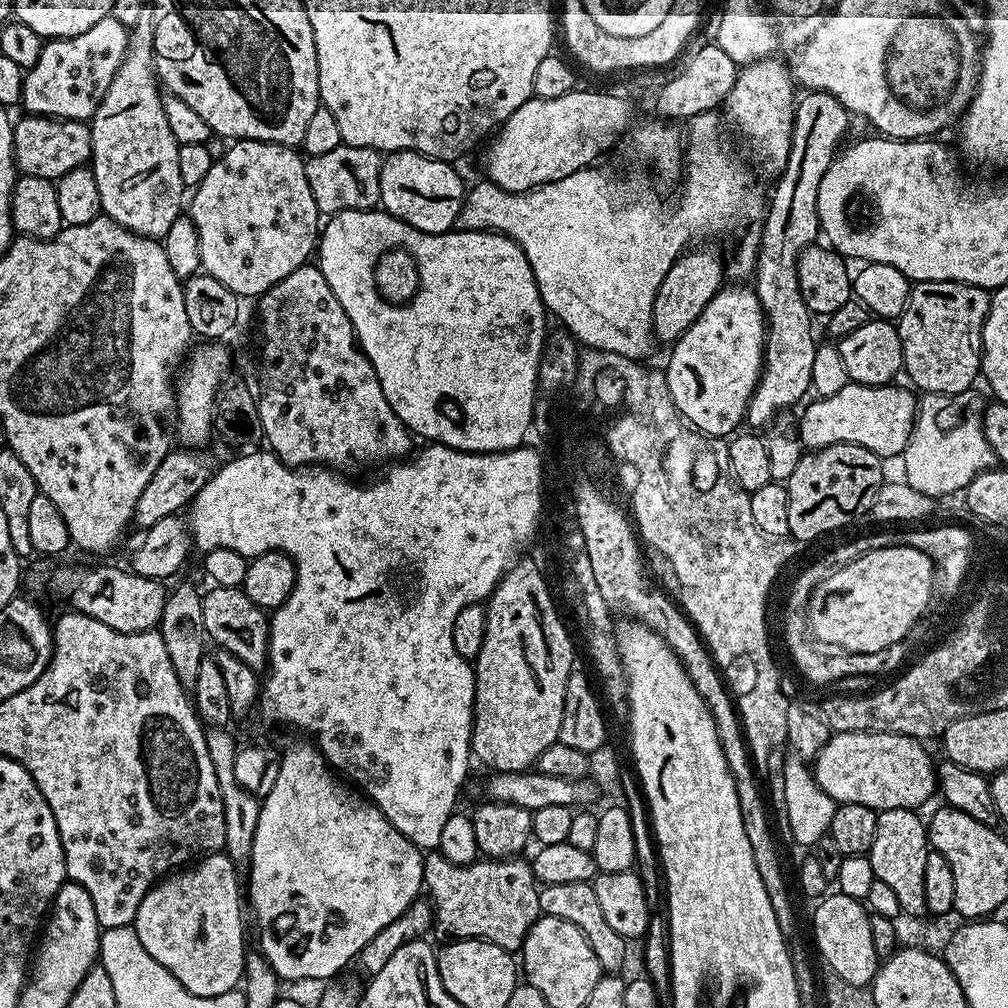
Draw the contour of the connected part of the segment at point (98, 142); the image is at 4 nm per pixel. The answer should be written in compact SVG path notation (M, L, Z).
M146 6L138 17L138 22L128 34L128 49L122 58L122 66L118 68L110 90L102 98L98 110L91 118L92 158L90 167L98 182L98 198L103 215L110 217L124 228L140 236L162 238L170 226L182 215L180 203L185 203L186 189L182 182L182 174L178 174L178 150L181 144L174 138L174 130L170 130L170 122L166 118L164 96L156 75L156 58L154 55L154 30L156 17L153 9Z

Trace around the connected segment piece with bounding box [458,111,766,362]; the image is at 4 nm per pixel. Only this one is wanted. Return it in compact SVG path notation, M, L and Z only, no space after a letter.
M714 111L703 112L692 117L687 125L687 128L689 128L688 132L686 128L686 147L684 148L684 162L682 165L684 189L681 190L676 204L667 204L644 180L630 180L626 176L615 176L614 173L600 168L601 166L589 166L578 170L574 174L570 174L570 178L558 178L558 182L543 184L541 188L531 188L529 192L507 192L499 188L497 184L493 184L491 180L481 178L473 188L471 185L467 189L464 205L460 211L459 227L466 232L501 232L502 235L509 236L522 250L522 254L526 254L526 258L530 262L536 284L540 287L540 297L545 309L555 319L557 316L564 323L561 324L563 331L570 333L576 339L577 345L583 346L585 349L595 348L598 351L612 351L616 358L623 358L629 362L644 362L652 352L652 344L654 345L652 303L656 297L658 286L662 286L662 278L666 278L668 271L684 255L686 249L693 242L707 241L704 240L707 236L724 236L727 232L732 232L735 228L740 228L743 224L750 223L751 220L759 221L766 208L765 197L762 198L760 188L756 185L756 178L752 174L753 169L747 163L744 165L736 157L736 152L728 145L728 140L724 137L720 124L722 125L721 113Z

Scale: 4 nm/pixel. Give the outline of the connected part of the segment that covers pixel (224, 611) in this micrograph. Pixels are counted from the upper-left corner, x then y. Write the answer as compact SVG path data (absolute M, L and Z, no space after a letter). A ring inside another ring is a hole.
M215 586L209 587L209 592L207 593L206 591L203 593L202 596L202 622L205 623L205 630L204 634L205 637L209 641L212 640L214 643L217 645L215 646L217 649L223 650L225 652L229 652L230 654L234 654L234 658L242 658L242 662L246 662L246 666L250 666L251 668L260 670L265 667L265 665L268 664L268 626L270 623L269 617L266 615L265 609L259 608L258 606L254 606L254 602L250 602L250 598L246 598L246 594L244 593L243 587L239 588L217 588Z

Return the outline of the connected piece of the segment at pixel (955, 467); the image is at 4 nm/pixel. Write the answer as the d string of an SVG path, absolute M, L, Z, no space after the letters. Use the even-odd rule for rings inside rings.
M971 391L956 395L921 395L918 400L916 425L908 448L902 453L903 479L933 498L947 492L963 493L979 472L993 467L992 447L984 433L983 411L985 401L972 396Z

